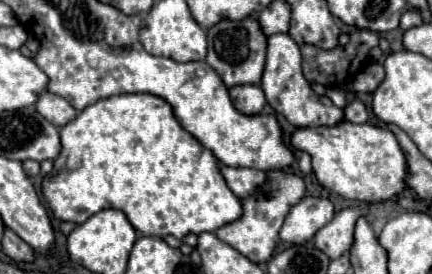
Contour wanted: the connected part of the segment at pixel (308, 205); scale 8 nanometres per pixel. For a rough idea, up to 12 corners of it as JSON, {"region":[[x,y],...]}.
{"region":[[305,197],[279,235],[301,245],[333,219],[329,199]]}

